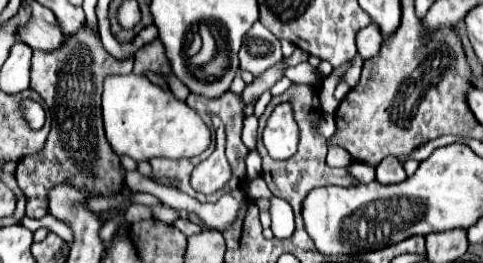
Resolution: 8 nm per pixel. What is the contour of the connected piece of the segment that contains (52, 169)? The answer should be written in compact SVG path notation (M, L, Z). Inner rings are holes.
M84 25L76 35L68 37L68 41L60 47L60 51L42 53L34 51L32 65L30 65L30 89L34 89L52 111L52 131L42 147L42 151L34 155L26 155L18 161L16 167L16 181L20 189L26 195L26 215L30 218L40 219L48 211L48 193L50 187L60 183L70 183L78 189L82 189L86 195L92 197L110 197L118 195L124 189L124 177L126 171L120 165L120 157L112 151L110 143L106 141L104 129L102 129L102 109L100 109L100 95L102 95L102 81L108 73L132 73L132 61L118 61L114 59L100 43L98 37L94 37L92 29Z

